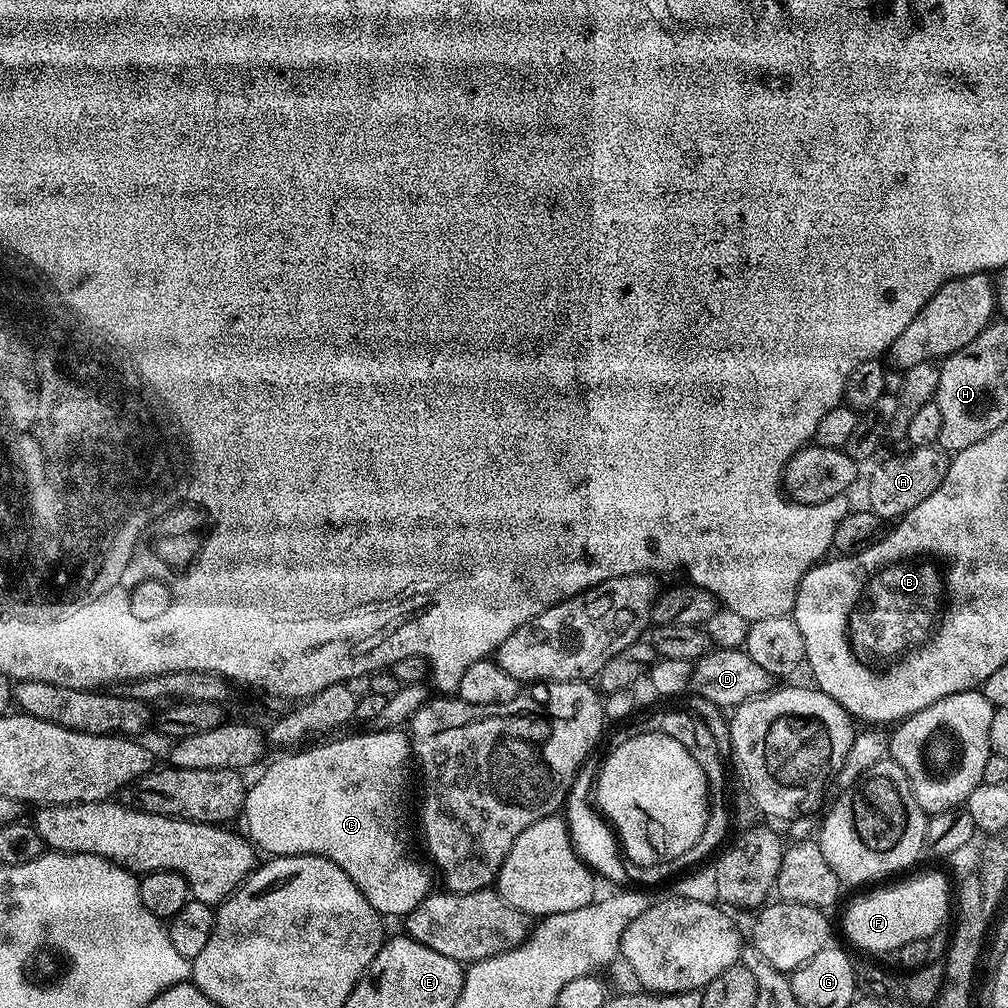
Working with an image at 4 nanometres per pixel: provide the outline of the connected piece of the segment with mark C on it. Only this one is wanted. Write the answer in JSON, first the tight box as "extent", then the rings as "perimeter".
{"extent":[242,731,433,918],"perimeter":[[[384,731],[388,732],[364,732],[361,736],[344,736],[341,740],[332,740],[329,744],[320,744],[317,748],[308,748],[305,752],[292,750],[288,752],[290,753],[289,756],[278,757],[253,784],[251,781],[244,798],[242,821],[244,820],[245,826],[248,827],[248,832],[246,831],[247,839],[251,840],[261,853],[268,852],[264,854],[272,858],[278,856],[321,856],[326,858],[337,864],[342,870],[346,870],[346,874],[350,874],[354,886],[358,886],[358,890],[362,890],[366,902],[370,902],[370,906],[374,906],[374,910],[380,913],[381,917],[400,916],[400,918],[404,918],[414,910],[414,906],[418,906],[418,902],[422,902],[433,891],[433,869],[427,863],[424,865],[416,857],[416,852],[412,849],[412,824],[404,817],[404,803],[408,800],[408,767],[411,764],[413,767],[414,764],[412,741],[407,731]]]}

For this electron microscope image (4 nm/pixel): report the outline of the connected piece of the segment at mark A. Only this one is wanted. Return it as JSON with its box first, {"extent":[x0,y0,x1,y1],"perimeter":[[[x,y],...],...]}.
{"extent":[868,446,949,520],"perimeter":[[[938,446],[918,447],[902,456],[894,456],[880,463],[868,480],[869,509],[881,520],[904,516],[918,503],[924,502],[942,484],[948,473],[949,455]]]}

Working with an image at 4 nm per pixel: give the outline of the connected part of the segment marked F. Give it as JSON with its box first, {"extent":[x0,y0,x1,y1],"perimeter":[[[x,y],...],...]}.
{"extent":[844,872,948,952],"perimeter":[[[924,872],[921,876],[916,876],[913,880],[904,880],[901,884],[892,884],[889,888],[880,888],[877,892],[868,892],[865,896],[860,896],[848,909],[844,912],[844,932],[848,935],[848,940],[852,944],[857,944],[860,948],[865,948],[868,952],[891,952],[898,946],[902,946],[906,942],[914,942],[914,938],[926,938],[926,934],[934,934],[941,931],[945,927],[944,919],[948,916],[948,880],[940,872]]]}

